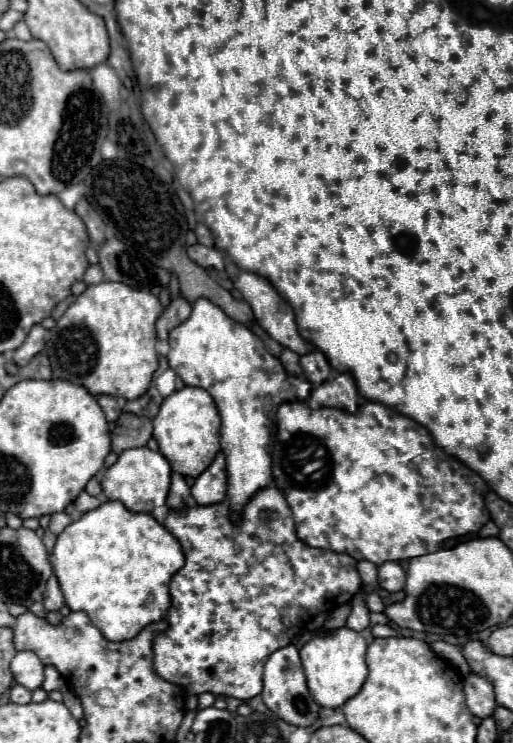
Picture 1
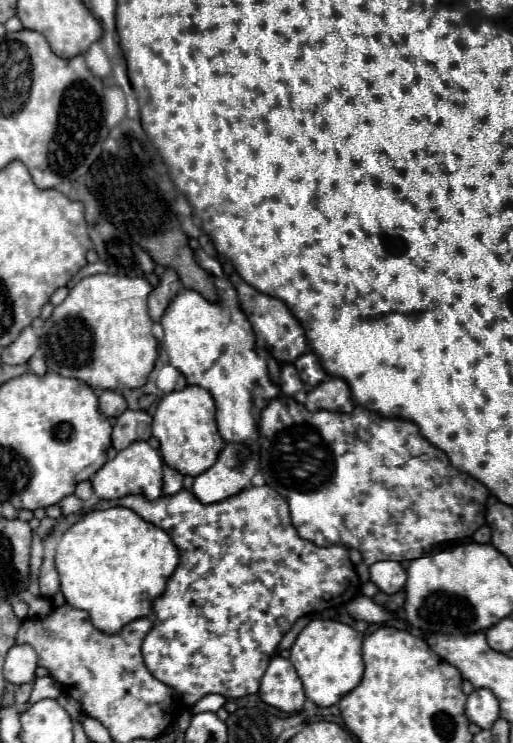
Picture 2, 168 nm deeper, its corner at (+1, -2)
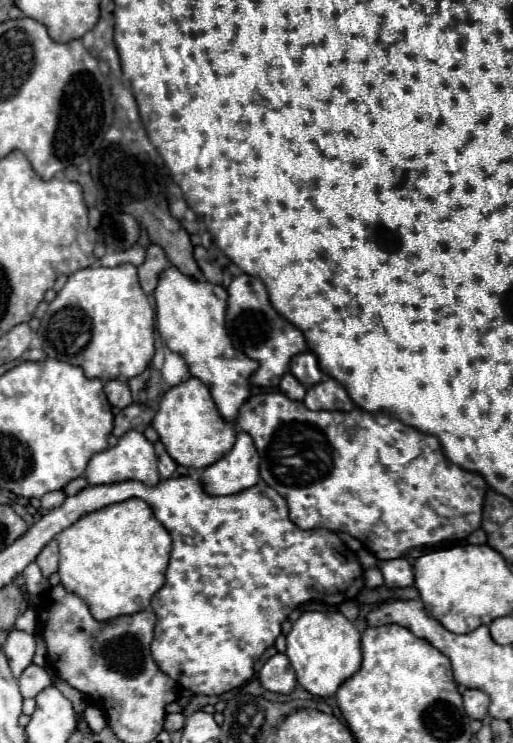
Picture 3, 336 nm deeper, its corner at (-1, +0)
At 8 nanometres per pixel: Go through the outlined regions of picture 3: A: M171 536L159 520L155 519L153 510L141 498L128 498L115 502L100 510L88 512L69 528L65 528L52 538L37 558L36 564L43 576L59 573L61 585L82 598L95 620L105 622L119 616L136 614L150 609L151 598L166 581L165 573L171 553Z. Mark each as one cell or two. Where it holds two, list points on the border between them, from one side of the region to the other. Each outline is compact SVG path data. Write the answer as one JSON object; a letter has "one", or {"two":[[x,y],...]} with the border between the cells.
{"A":{"two":[[56,538],[58,555],[58,571]]}}

